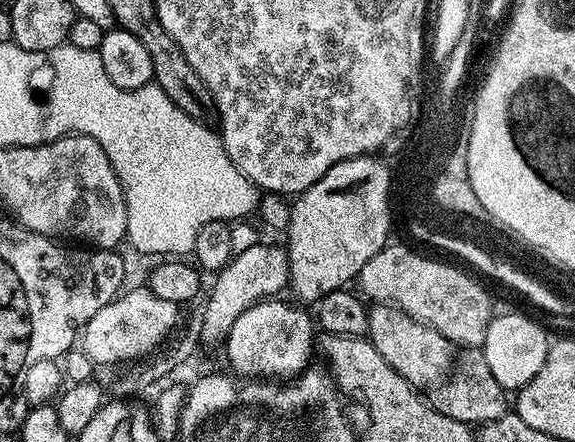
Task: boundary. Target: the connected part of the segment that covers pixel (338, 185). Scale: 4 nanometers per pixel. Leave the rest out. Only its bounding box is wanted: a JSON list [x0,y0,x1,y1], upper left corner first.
[284,155,391,306]

